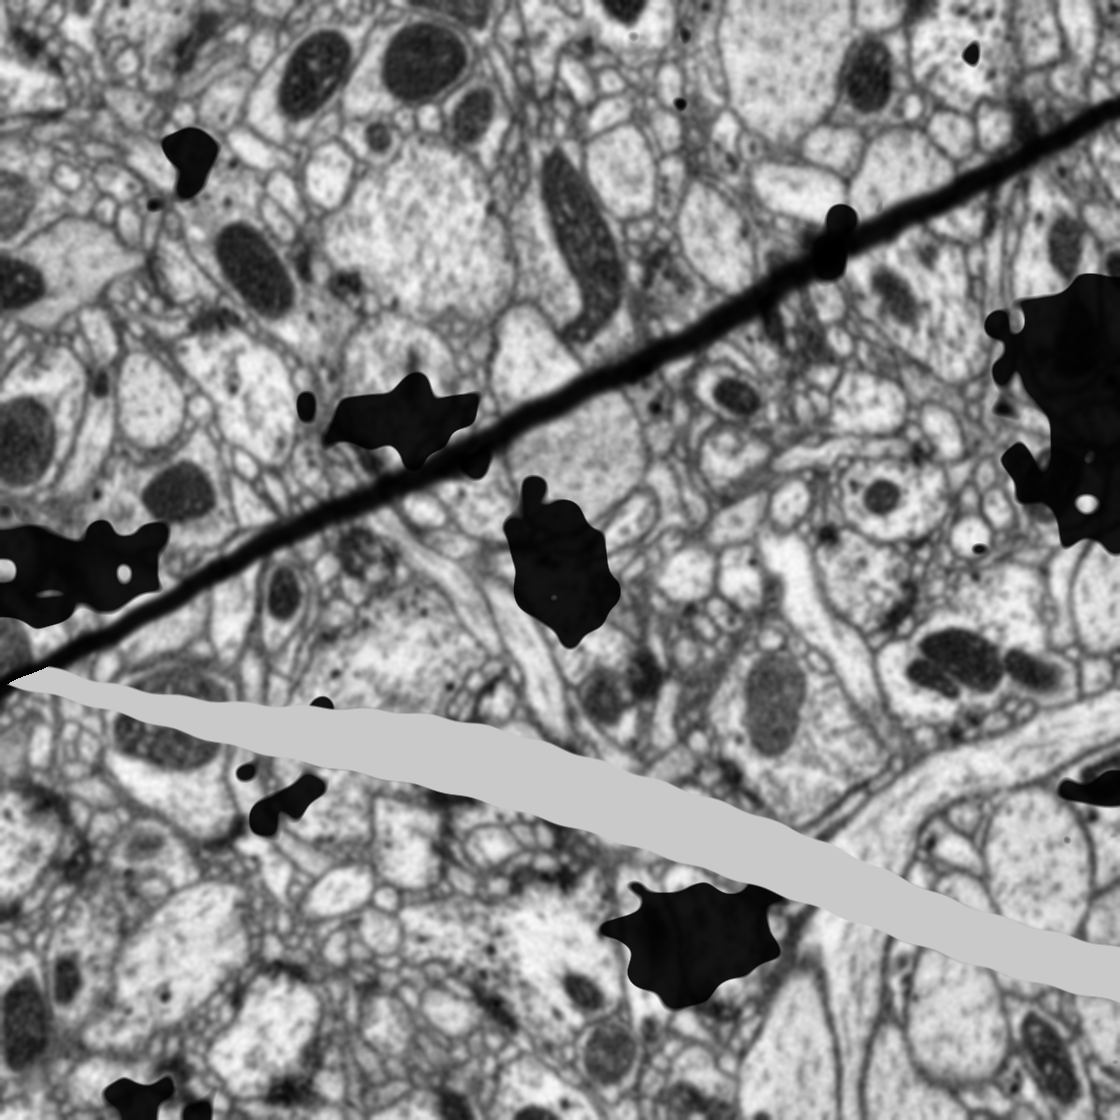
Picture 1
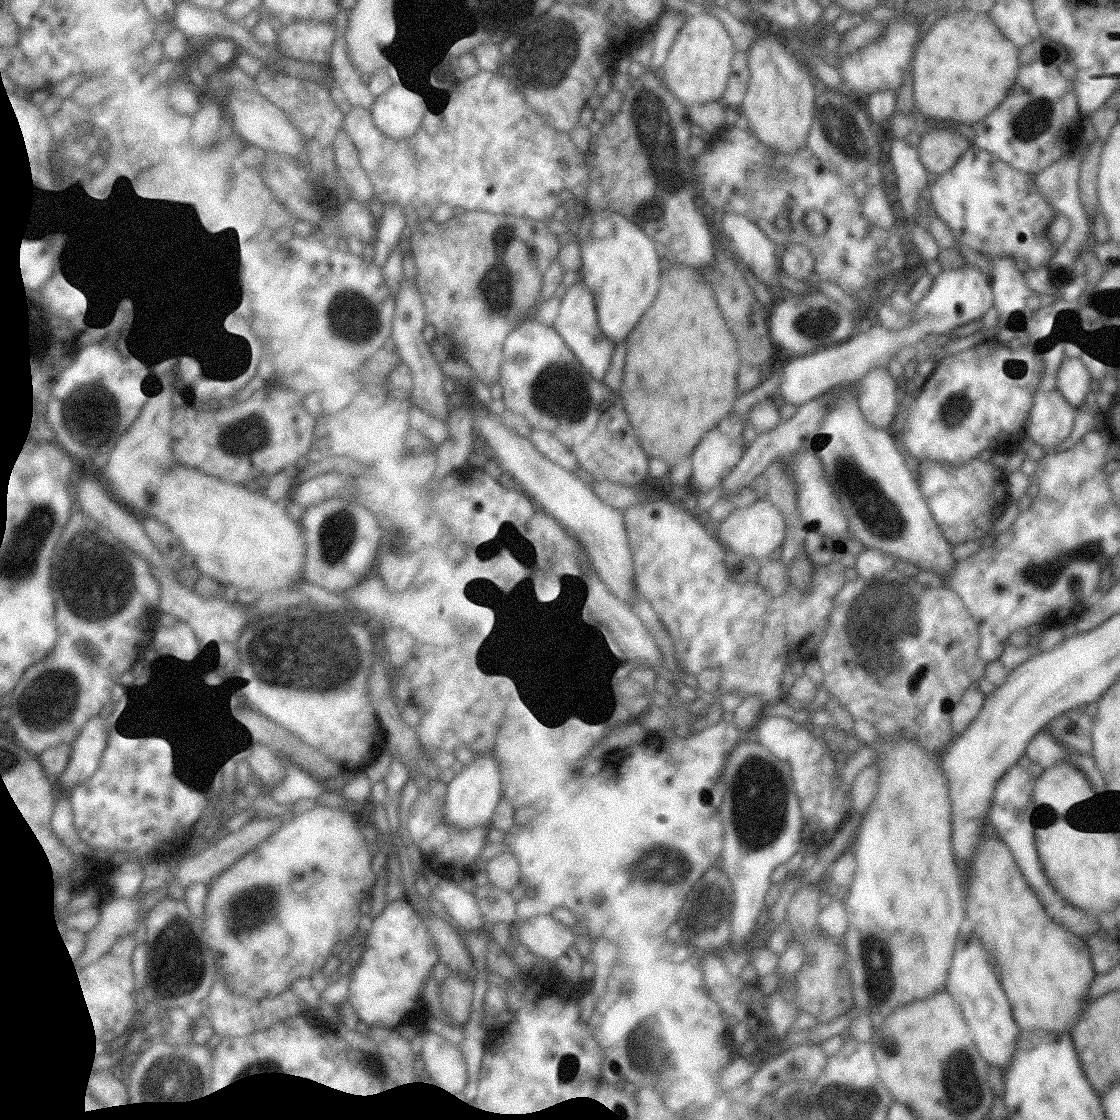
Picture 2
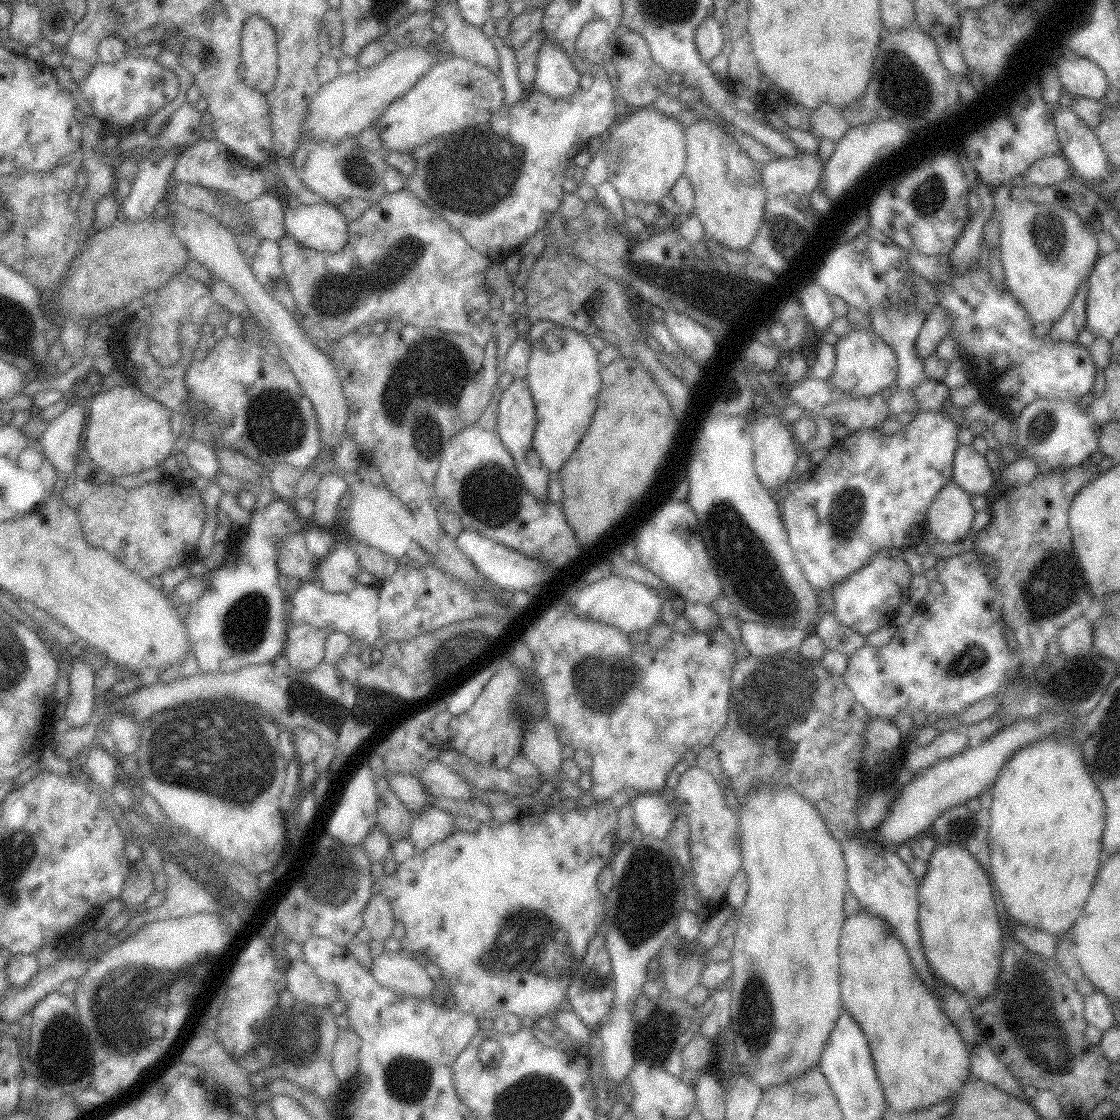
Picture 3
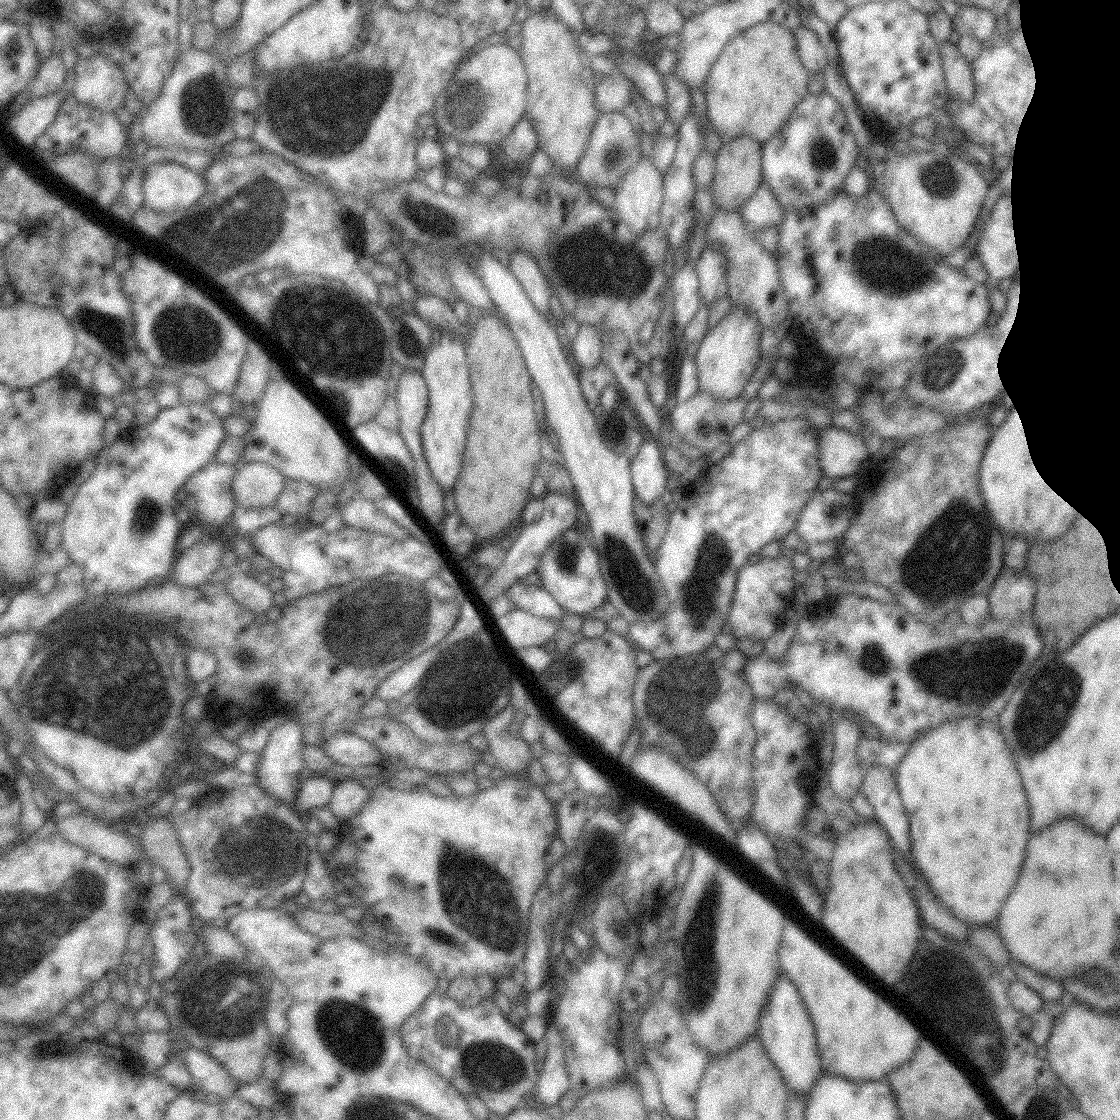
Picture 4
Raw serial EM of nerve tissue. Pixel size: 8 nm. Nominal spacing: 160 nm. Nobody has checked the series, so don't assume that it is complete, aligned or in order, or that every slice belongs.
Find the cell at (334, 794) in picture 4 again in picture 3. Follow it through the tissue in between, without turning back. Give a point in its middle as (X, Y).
(433, 825)

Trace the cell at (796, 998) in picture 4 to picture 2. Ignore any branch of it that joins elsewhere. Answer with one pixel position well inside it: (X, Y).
(971, 981)

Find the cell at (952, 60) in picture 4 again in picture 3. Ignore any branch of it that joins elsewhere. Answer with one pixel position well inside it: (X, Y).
(1078, 143)

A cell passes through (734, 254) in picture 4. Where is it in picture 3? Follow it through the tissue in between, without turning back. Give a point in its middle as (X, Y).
(897, 329)

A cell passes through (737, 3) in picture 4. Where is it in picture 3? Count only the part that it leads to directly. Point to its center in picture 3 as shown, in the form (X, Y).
(863, 158)

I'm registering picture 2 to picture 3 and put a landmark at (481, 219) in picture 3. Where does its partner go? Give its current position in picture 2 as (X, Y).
(548, 100)

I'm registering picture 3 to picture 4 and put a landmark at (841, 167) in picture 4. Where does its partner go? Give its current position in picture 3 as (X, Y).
(952, 210)

